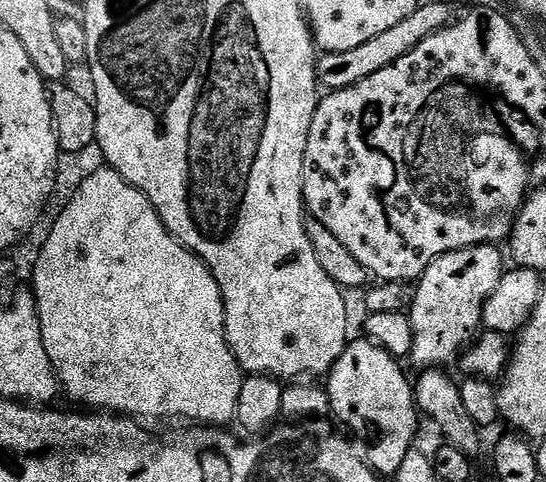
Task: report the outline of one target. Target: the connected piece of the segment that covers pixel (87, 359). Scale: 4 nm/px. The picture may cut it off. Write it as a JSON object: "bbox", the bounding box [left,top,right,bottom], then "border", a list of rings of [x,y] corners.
{"bbox":[33,165,245,425],"border":[[[104,165],[99,171],[93,173],[84,184],[81,185],[71,199],[66,200],[63,212],[55,219],[55,224],[51,227],[51,236],[47,240],[42,240],[40,249],[40,259],[36,263],[33,278],[33,294],[35,304],[39,310],[39,320],[41,321],[41,337],[45,341],[45,353],[49,353],[49,361],[55,370],[55,376],[59,378],[62,390],[65,395],[71,399],[76,399],[79,403],[84,403],[84,408],[98,409],[103,413],[114,413],[124,417],[130,417],[136,421],[147,421],[143,419],[191,419],[195,425],[227,425],[230,424],[235,417],[237,409],[237,397],[241,397],[241,385],[245,378],[245,372],[240,367],[237,357],[233,357],[233,349],[229,349],[227,344],[227,334],[225,333],[225,313],[223,312],[223,298],[221,297],[221,289],[217,285],[217,281],[213,277],[213,273],[205,264],[200,261],[199,256],[194,255],[188,247],[182,247],[173,236],[167,232],[167,227],[161,221],[159,214],[153,209],[153,205],[139,192],[133,185],[129,185],[129,181],[125,181],[125,177],[121,177],[117,172],[112,171],[110,167]]]}

